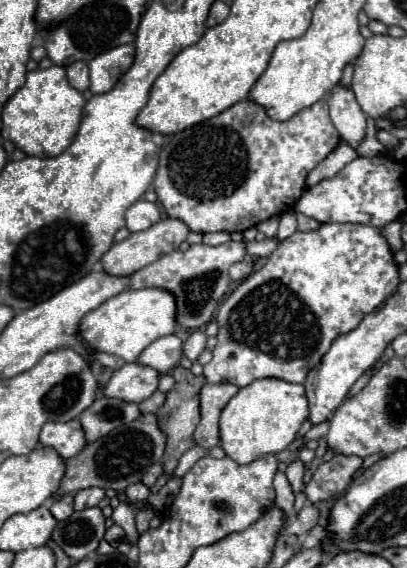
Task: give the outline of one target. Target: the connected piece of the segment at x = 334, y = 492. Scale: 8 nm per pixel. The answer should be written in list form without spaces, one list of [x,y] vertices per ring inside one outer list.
[[[336,454],[334,460],[320,464],[312,480],[304,488],[308,500],[322,502],[330,498],[340,498],[346,492],[356,470],[360,470],[360,466],[362,466],[360,456],[340,456],[340,454]]]

